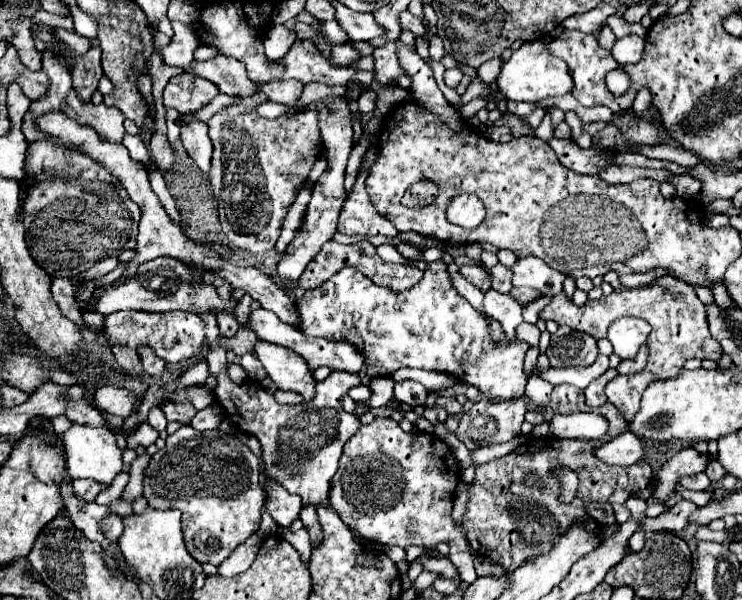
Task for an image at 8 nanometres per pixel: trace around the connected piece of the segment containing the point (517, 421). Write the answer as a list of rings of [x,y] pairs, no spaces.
[[[482,399],[482,401],[476,401],[460,417],[460,425],[456,429],[456,437],[468,449],[478,449],[478,447],[484,447],[484,445],[494,445],[494,443],[506,443],[506,441],[510,441],[510,439],[520,435],[520,427],[524,423],[524,413],[526,411],[528,411],[528,405],[526,405],[524,399],[512,399],[512,401]]]

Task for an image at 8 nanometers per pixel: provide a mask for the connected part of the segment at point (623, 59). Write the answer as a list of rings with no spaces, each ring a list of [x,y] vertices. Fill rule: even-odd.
[[[638,35],[622,37],[612,47],[612,55],[618,63],[636,63],[636,61],[640,61],[642,51],[644,51],[644,39],[638,37]]]

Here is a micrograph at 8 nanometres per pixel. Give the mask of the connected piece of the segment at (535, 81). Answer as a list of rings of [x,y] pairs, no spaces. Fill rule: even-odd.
[[[530,41],[524,43],[518,51],[514,51],[508,61],[502,63],[500,75],[496,77],[496,85],[498,93],[502,93],[508,101],[536,103],[546,97],[558,97],[570,93],[572,77],[568,73],[568,65],[562,59],[548,55],[546,45],[542,41]]]

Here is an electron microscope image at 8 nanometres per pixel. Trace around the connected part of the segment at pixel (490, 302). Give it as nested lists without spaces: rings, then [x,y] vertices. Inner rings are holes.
[[[490,289],[484,295],[484,311],[486,311],[486,315],[490,315],[502,323],[508,341],[512,341],[516,337],[514,327],[518,323],[522,323],[522,307],[516,301],[512,301],[510,295],[502,295],[502,293],[496,293],[494,289]]]

